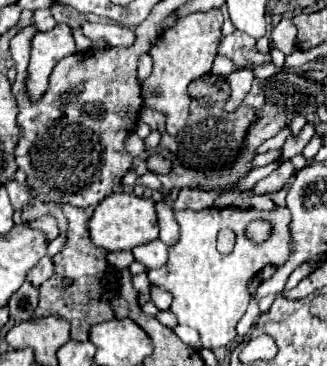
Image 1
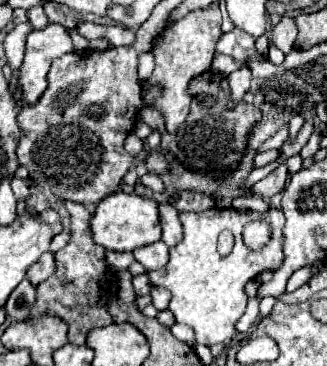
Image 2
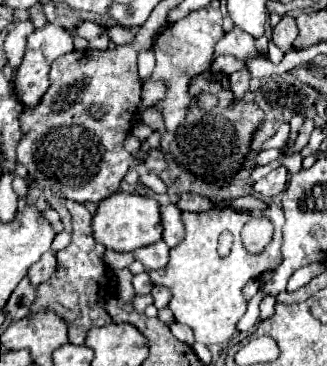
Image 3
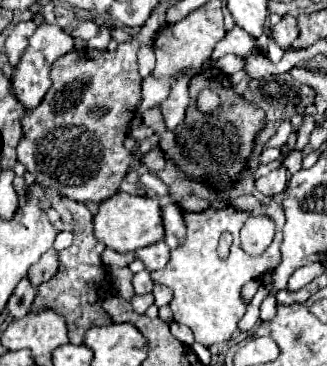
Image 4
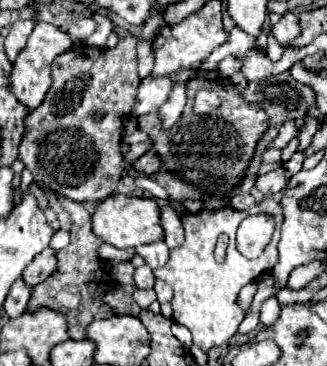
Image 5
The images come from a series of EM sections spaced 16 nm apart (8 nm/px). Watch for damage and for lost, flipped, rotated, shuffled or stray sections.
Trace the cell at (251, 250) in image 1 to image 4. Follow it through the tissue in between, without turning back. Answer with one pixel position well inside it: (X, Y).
(208, 291)

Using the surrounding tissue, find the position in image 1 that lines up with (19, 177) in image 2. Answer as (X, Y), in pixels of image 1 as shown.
(16, 181)

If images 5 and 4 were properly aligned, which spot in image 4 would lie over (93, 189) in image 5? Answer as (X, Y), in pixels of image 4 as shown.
(97, 188)

